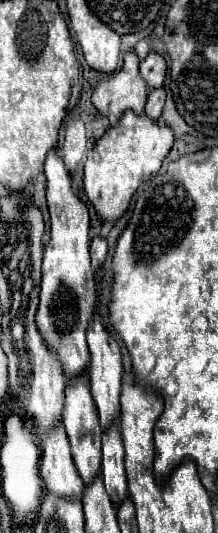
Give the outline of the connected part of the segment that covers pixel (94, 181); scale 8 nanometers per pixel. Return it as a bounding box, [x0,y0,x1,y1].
[84,111,174,223]

